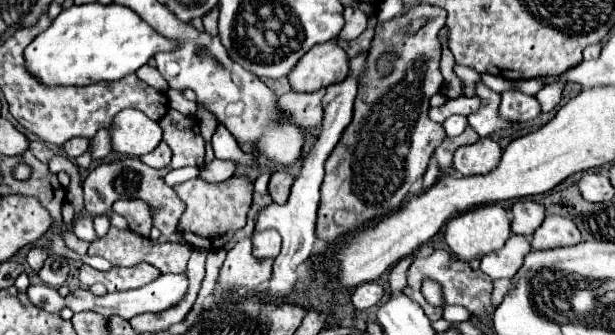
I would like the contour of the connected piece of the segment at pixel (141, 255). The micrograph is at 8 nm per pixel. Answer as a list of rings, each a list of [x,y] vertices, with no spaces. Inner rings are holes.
[[[115,226],[109,228],[105,238],[99,238],[97,242],[91,242],[89,246],[89,256],[101,256],[105,260],[109,260],[113,266],[135,266],[141,262],[147,262],[151,266],[155,266],[161,274],[181,274],[187,268],[187,260],[191,256],[191,246],[187,244],[173,244],[173,242],[153,242],[149,238],[143,238],[131,230],[119,230]]]

